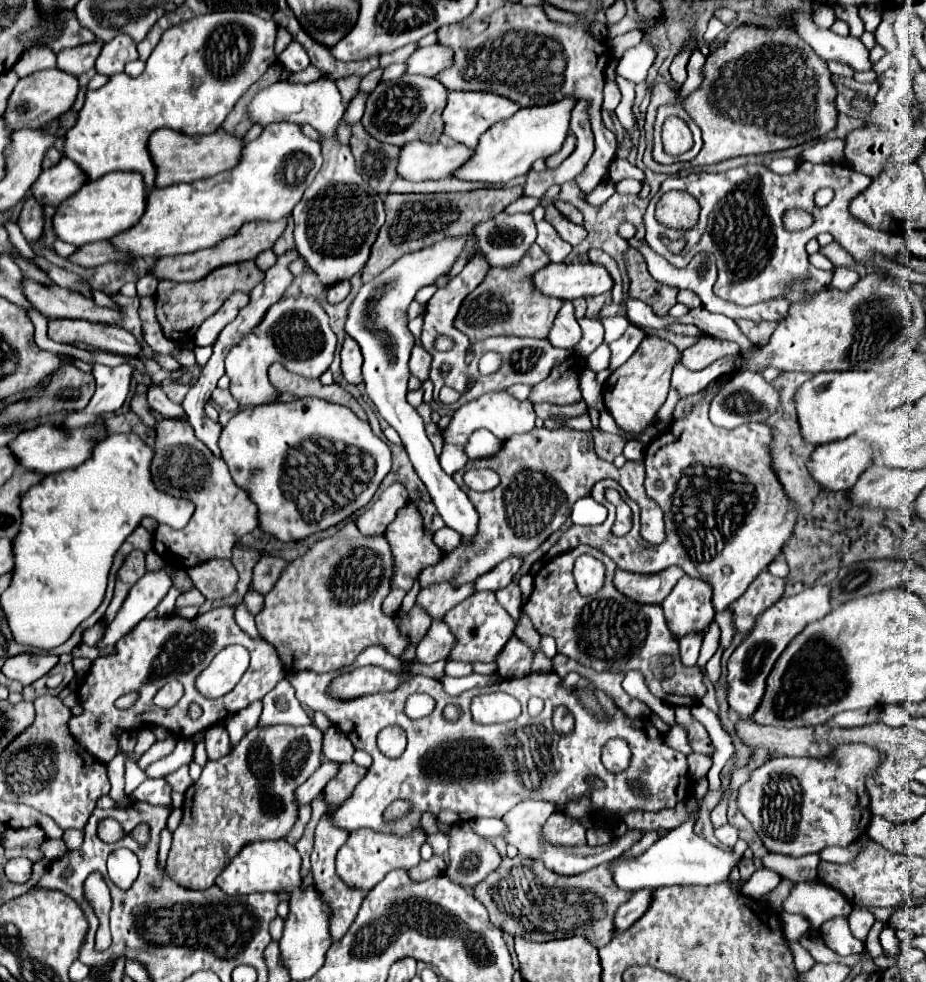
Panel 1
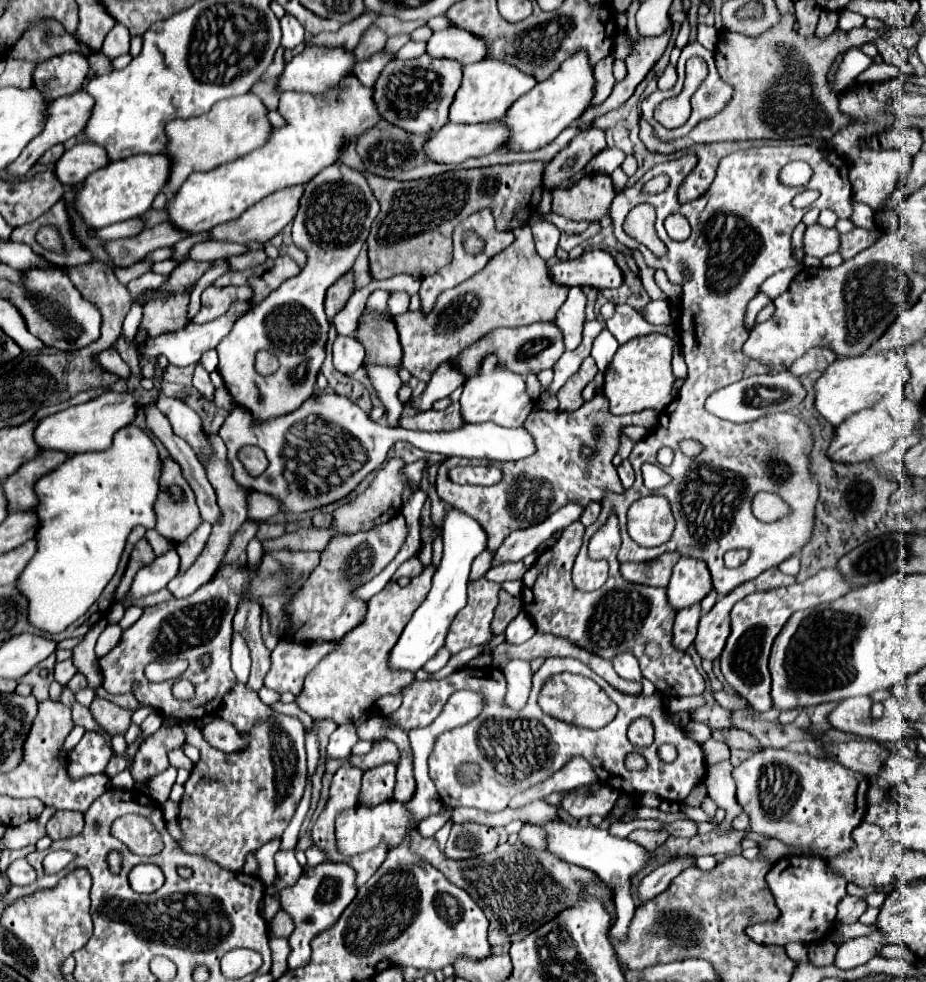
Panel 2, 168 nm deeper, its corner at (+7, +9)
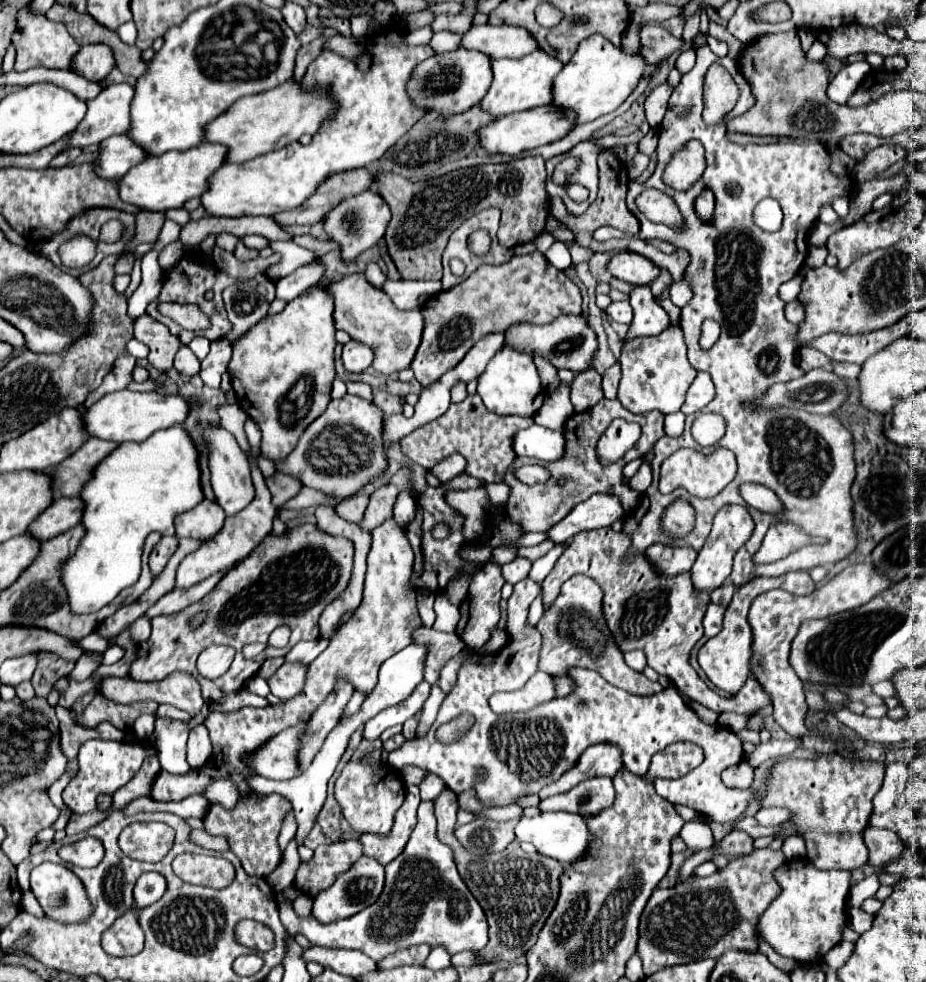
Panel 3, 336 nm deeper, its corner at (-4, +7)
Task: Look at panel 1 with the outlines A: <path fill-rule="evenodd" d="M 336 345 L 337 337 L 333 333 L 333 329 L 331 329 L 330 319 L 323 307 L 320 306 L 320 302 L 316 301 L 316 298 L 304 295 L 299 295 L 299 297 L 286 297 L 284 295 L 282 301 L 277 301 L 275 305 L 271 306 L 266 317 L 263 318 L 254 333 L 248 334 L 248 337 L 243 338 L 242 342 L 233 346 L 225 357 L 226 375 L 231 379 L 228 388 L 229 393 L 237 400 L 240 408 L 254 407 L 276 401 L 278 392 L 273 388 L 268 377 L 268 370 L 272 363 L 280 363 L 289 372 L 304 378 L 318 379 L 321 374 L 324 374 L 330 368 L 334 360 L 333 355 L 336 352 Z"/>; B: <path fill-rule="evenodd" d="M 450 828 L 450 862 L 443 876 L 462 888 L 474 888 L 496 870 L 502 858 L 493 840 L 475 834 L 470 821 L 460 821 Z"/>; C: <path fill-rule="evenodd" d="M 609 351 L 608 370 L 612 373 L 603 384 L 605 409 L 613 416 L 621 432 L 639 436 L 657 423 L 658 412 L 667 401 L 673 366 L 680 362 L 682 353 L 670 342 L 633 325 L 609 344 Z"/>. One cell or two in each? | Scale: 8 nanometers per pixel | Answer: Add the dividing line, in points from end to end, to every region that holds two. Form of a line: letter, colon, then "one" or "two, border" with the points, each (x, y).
A: one
B: one
C: two, border (648, 334), (638, 344), (637, 349), (613, 373)

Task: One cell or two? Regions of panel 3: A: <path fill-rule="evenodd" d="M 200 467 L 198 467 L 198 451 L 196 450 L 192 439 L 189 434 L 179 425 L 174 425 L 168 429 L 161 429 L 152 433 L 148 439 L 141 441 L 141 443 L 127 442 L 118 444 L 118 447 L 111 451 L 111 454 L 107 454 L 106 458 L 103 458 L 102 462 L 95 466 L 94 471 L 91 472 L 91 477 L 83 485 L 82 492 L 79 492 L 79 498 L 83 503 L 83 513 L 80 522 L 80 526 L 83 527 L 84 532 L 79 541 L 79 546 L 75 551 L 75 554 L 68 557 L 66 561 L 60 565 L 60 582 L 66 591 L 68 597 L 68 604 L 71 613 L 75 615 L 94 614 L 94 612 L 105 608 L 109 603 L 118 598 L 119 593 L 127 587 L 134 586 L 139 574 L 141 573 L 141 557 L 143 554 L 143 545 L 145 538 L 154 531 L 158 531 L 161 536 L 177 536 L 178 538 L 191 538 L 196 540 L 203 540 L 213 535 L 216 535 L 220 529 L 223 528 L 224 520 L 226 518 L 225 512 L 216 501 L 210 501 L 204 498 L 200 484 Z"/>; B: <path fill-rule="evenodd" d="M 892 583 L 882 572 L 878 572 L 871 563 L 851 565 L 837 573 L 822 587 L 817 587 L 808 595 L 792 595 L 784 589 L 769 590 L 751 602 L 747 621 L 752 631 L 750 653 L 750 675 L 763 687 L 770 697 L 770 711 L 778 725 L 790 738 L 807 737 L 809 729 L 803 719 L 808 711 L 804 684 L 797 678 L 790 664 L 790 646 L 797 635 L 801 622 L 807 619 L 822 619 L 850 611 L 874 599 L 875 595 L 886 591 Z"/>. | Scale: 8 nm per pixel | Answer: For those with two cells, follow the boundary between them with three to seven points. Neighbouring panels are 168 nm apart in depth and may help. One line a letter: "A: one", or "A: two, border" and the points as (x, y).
A: two, border (203, 498), (190, 509), (178, 513), (173, 518), (176, 535)
B: one

